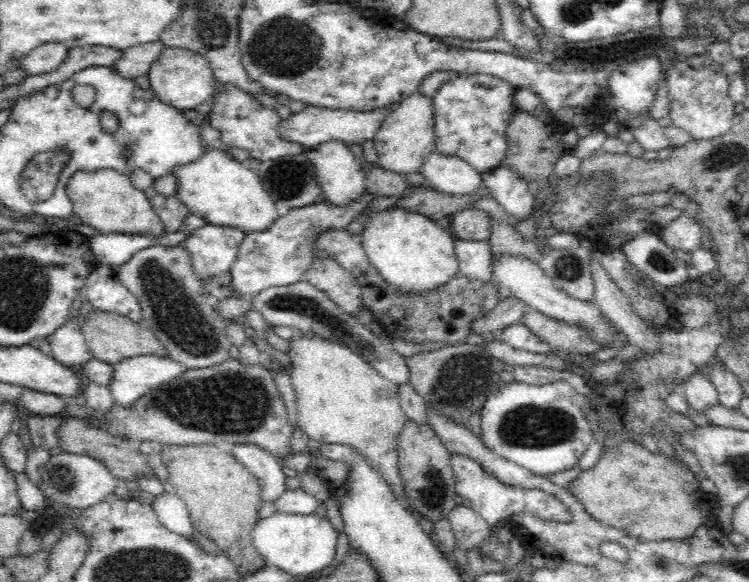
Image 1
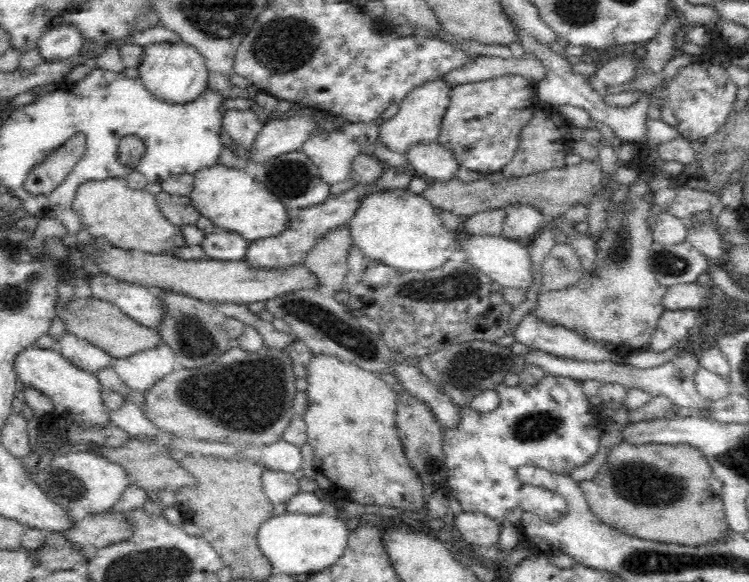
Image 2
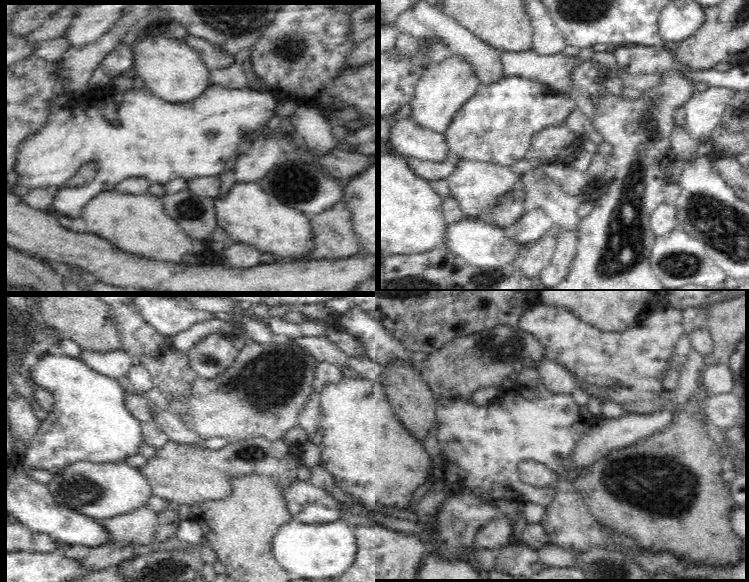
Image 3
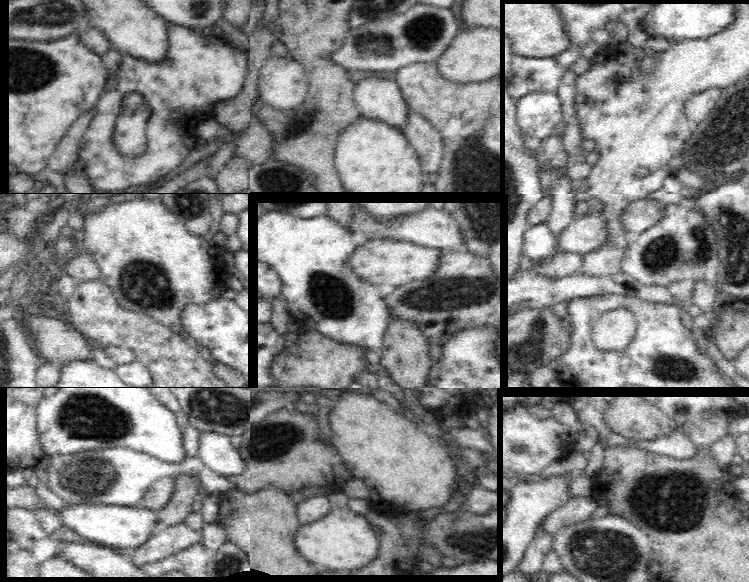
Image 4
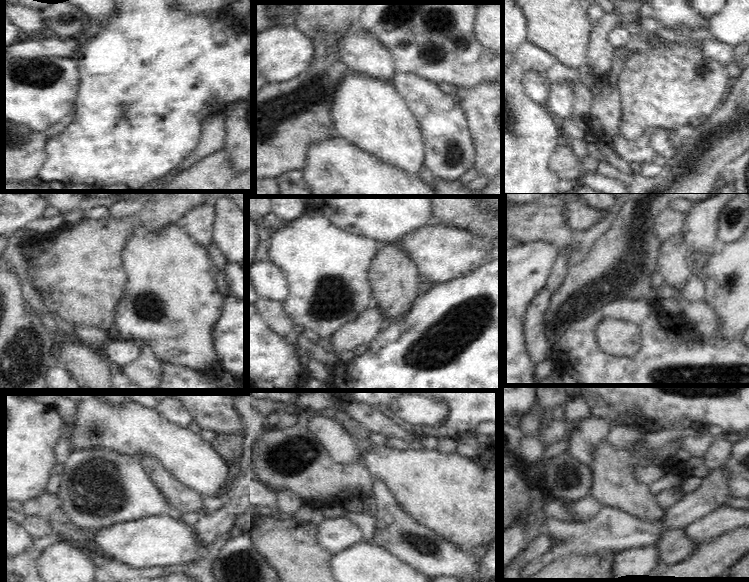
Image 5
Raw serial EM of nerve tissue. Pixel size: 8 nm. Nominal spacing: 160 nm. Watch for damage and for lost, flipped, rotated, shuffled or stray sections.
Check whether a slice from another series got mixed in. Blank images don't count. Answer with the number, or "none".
none

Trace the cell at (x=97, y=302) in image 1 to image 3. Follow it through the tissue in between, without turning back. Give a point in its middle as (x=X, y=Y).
(x=168, y=316)

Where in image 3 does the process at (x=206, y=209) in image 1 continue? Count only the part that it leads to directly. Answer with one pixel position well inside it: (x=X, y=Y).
(x=251, y=217)

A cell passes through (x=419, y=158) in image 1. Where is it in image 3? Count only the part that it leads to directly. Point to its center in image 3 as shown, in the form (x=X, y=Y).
(x=443, y=89)

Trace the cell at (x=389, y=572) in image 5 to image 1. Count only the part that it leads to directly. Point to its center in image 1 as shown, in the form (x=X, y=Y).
(x=302, y=544)

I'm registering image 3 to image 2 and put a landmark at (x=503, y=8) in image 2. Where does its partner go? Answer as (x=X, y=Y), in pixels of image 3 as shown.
(x=509, y=6)

